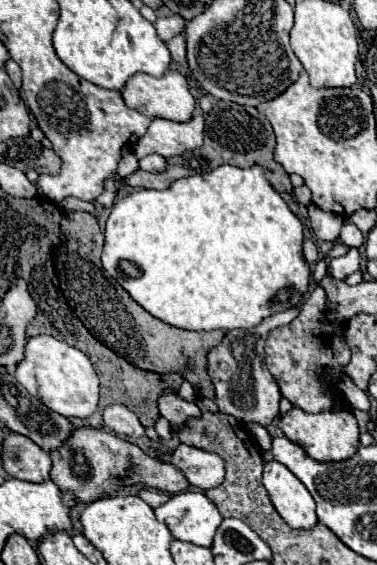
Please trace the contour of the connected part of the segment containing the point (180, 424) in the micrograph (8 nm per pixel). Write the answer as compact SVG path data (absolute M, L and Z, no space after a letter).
M165 394L165 398L161 398L159 412L173 424L173 430L177 432L185 428L187 418L201 418L201 410L193 402L181 400L177 394Z

